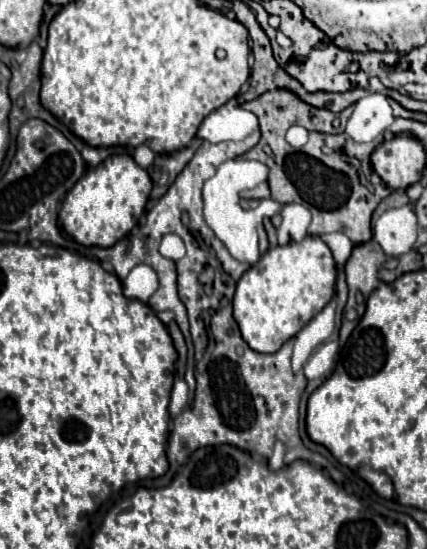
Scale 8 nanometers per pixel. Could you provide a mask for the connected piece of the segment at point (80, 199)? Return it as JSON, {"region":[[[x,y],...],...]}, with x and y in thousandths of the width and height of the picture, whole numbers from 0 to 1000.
{"region":[[[302,281],[255,284],[208,310],[157,353],[138,383],[138,412],[194,448],[265,448],[321,408],[311,375],[340,375],[354,342],[358,328],[349,313],[321,302]]]}

